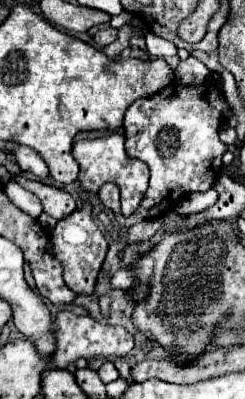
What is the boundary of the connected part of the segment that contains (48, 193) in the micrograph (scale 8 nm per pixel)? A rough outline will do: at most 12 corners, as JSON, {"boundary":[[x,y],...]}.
{"boundary":[[18,176],[34,192],[44,212],[64,220],[74,212],[74,198],[54,186]]}

